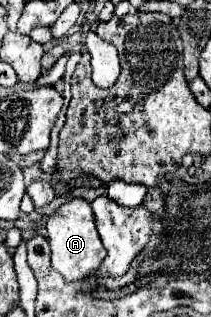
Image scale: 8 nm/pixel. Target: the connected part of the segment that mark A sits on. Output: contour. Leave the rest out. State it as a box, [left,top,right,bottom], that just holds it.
[47,198,105,282]

